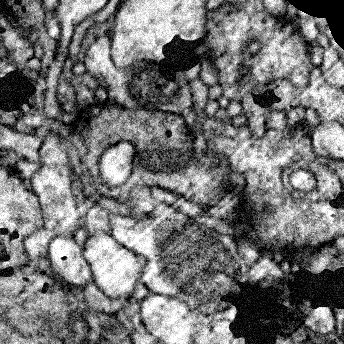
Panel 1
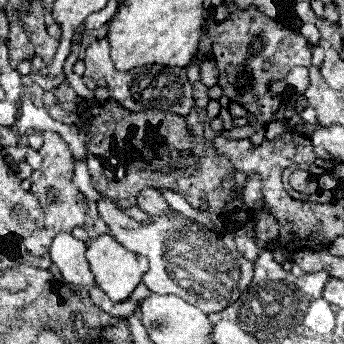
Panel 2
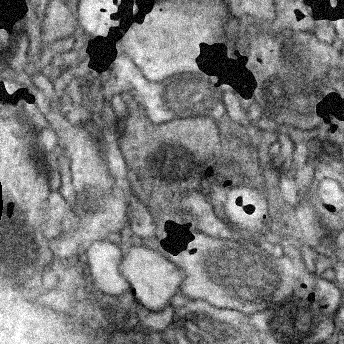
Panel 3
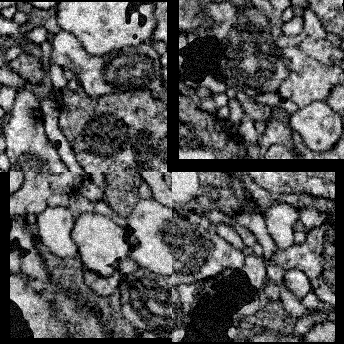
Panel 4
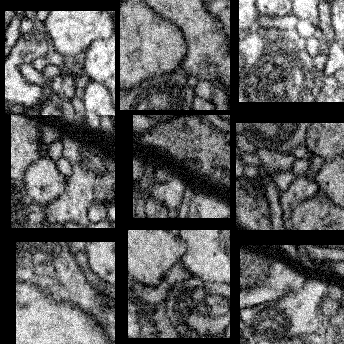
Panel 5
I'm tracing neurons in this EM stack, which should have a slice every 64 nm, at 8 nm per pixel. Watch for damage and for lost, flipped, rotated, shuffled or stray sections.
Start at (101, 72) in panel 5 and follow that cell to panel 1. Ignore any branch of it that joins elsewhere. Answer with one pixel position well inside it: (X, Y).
(160, 23)

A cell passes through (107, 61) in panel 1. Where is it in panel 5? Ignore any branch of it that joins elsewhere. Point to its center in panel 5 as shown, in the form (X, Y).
(163, 101)

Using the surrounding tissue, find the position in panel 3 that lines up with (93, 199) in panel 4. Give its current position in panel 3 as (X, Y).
(145, 234)

